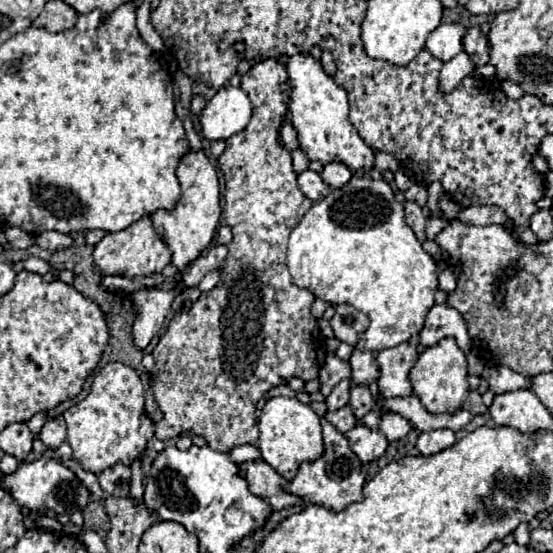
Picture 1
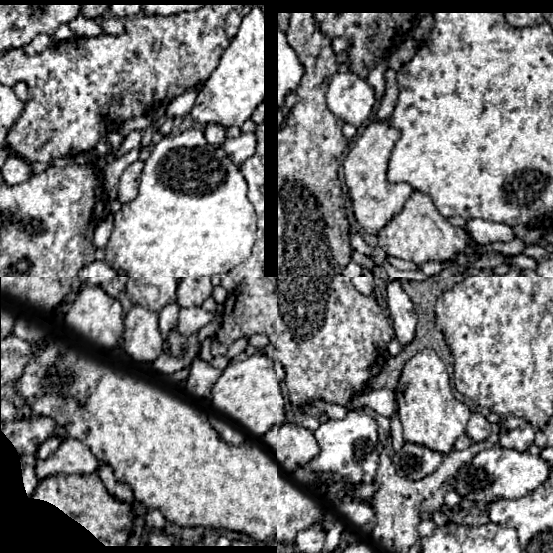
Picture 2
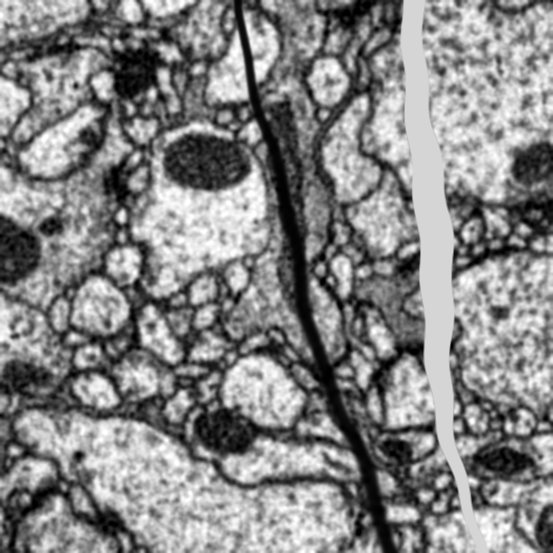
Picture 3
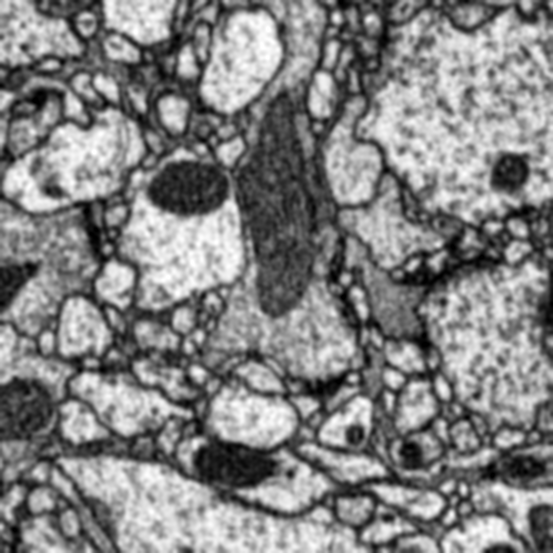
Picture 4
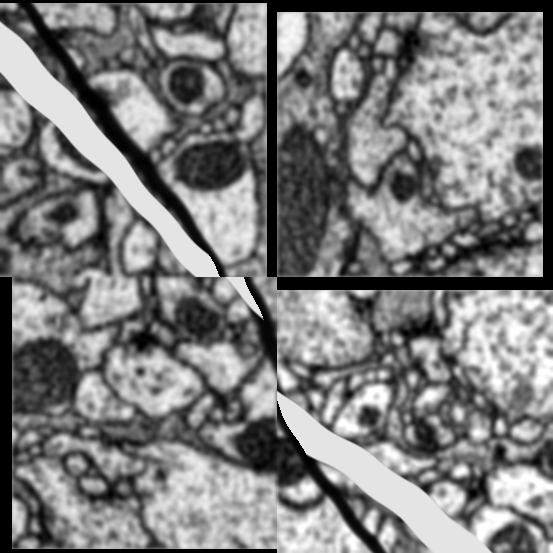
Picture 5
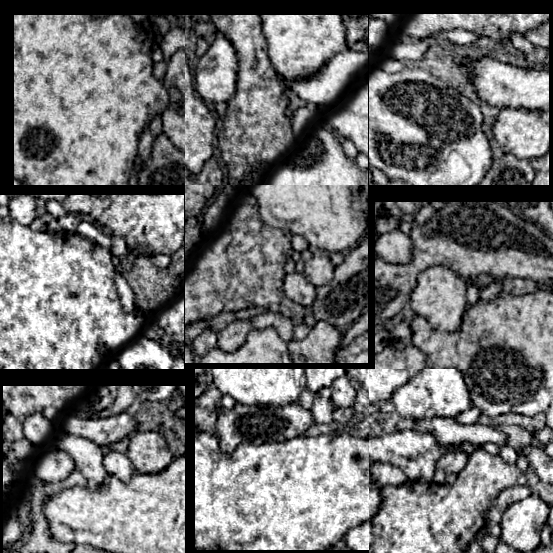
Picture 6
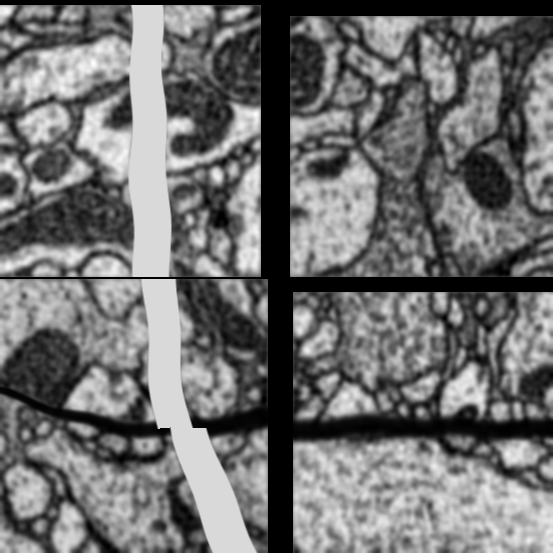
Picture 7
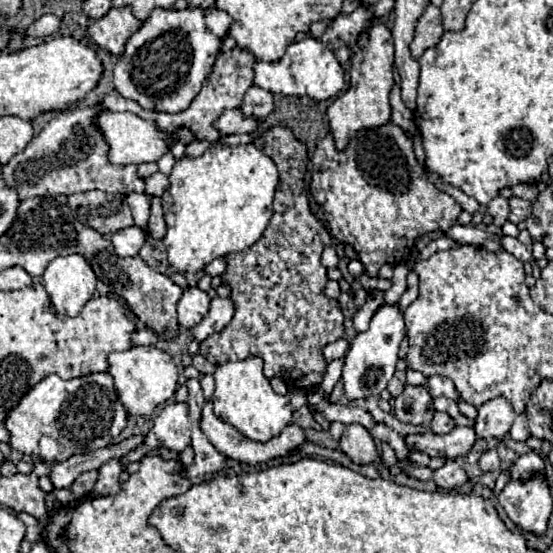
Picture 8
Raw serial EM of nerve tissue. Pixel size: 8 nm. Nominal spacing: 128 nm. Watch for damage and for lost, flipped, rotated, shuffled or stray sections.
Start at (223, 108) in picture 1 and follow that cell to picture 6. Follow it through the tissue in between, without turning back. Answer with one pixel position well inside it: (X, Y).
(214, 76)

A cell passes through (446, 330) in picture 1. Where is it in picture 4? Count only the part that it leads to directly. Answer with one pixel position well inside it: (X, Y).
(114, 285)

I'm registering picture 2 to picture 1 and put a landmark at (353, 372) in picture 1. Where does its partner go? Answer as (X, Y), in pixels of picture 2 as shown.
(185, 334)

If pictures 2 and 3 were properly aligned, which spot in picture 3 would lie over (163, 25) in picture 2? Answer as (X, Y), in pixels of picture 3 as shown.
(155, 25)

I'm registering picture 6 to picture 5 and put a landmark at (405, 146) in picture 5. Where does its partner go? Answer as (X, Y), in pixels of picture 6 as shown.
(170, 141)

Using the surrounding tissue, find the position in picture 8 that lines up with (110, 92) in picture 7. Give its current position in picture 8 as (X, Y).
(57, 104)

